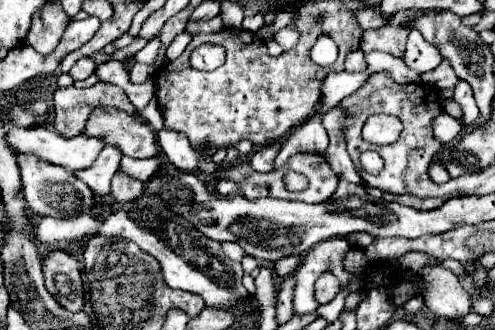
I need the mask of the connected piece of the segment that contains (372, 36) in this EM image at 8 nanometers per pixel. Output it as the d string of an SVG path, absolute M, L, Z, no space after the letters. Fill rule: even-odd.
M386 23L380 29L364 31L362 41L360 41L360 49L364 53L386 51L394 57L403 58L406 50L406 39L408 39L408 27Z

